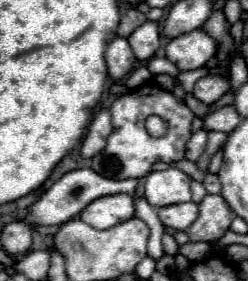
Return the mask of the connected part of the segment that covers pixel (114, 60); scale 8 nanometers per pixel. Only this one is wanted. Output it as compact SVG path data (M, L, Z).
M116 36L108 48L106 48L106 64L108 64L108 74L112 80L120 80L122 76L126 76L130 70L132 70L132 64L134 64L134 54L128 46L128 40L126 38L120 38Z

